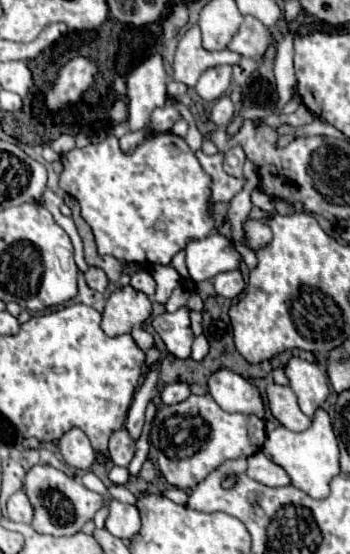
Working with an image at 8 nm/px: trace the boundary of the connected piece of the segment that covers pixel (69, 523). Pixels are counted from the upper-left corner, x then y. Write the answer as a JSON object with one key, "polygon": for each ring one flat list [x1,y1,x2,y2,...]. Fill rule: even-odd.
{"polygon":[[33,467,23,481,23,489,31,499,31,505,35,509,33,517,33,529,37,533,47,533,55,537,69,537,81,531,81,527,87,521,93,521,95,513,103,507,103,497,91,489,87,489,83,483,67,477,63,471,53,467]]}

